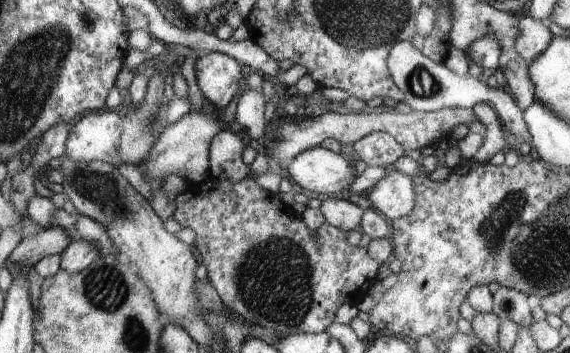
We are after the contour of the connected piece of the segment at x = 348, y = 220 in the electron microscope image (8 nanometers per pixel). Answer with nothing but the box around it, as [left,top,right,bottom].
[319,199,365,233]

